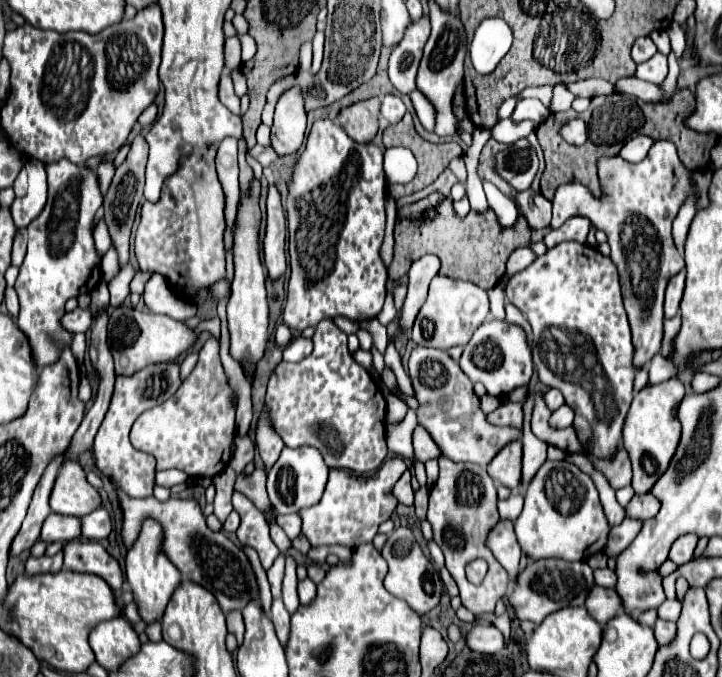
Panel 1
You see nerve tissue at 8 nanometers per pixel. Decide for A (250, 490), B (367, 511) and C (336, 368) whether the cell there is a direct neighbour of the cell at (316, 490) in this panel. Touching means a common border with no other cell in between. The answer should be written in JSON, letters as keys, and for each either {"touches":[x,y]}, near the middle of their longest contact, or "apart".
{"A":{"touches":[266,489]},"B":{"touches":[322,493]},"C":{"touches":[314,448]}}

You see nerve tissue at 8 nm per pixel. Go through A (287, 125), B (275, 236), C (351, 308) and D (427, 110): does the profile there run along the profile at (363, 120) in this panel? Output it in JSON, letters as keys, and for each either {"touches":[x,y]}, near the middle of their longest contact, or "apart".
{"A":"apart","B":"apart","C":{"touches":[350,136]},"D":"apart"}

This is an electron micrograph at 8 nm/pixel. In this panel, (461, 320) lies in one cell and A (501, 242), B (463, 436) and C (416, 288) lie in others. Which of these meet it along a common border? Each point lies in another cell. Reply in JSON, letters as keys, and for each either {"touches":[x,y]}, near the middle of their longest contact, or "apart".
{"A":{"touches":[463,280]},"B":{"touches":[430,347]},"C":{"touches":[422,305]}}

